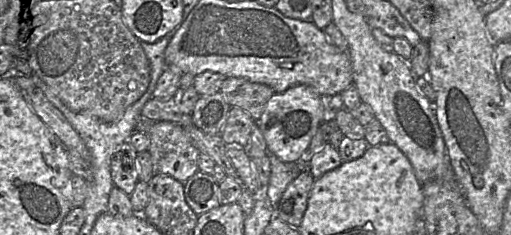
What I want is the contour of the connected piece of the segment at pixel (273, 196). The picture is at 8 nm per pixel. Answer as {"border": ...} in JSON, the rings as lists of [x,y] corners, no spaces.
{"border":[[[267,149],[270,163],[270,177],[267,185],[266,199],[275,209],[283,192],[302,170],[306,168],[306,158],[300,162],[283,162]]]}

